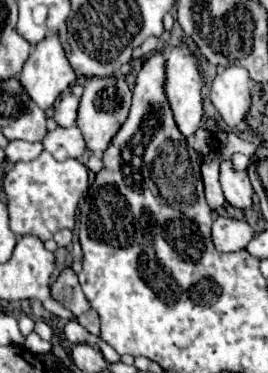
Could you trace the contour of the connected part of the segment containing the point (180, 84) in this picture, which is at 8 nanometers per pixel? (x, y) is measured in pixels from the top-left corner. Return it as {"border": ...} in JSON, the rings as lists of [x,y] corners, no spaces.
{"border":[[[184,47],[168,49],[166,93],[176,117],[176,125],[184,137],[190,137],[202,123],[202,85],[196,55]]]}

